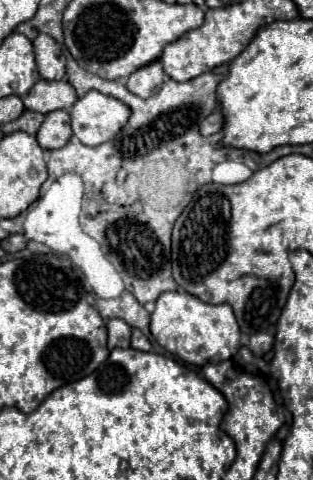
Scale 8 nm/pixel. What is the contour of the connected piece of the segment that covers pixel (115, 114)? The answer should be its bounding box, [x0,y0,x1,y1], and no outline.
[71,91,131,145]

